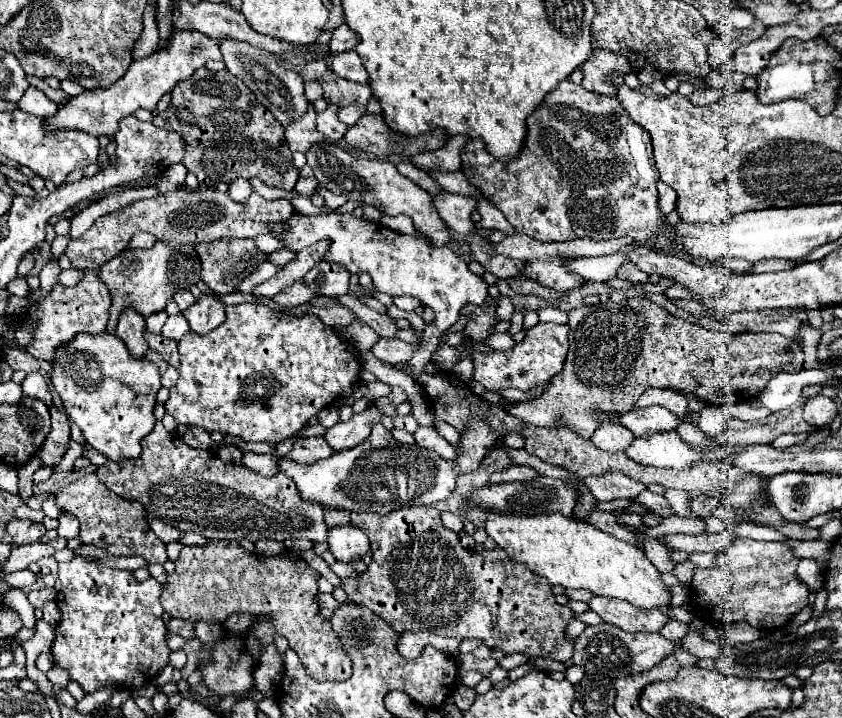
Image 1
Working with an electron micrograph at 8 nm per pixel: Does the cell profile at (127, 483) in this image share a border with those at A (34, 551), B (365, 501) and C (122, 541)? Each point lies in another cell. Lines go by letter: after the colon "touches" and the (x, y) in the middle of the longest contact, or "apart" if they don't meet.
A: apart
B: touches (299, 491)
C: touches (119, 495)

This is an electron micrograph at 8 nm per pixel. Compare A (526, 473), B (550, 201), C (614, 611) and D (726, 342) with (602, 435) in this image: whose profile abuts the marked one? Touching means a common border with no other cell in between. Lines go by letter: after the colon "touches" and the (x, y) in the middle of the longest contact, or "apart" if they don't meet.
A: apart
B: apart
C: apart
D: touches (599, 426)

